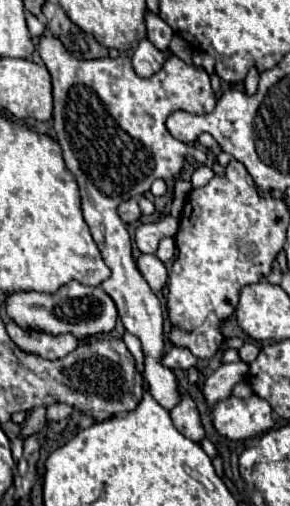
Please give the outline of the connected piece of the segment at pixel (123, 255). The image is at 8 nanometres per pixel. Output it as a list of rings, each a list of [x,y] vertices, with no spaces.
[[[42,36],[38,52],[52,76],[52,120],[58,144],[64,152],[64,162],[78,180],[84,220],[90,226],[106,266],[112,270],[112,276],[102,282],[102,288],[116,302],[126,330],[140,338],[144,346],[144,378],[150,396],[170,412],[182,400],[182,394],[176,374],[162,364],[162,306],[158,296],[148,290],[144,276],[136,270],[130,234],[116,208],[120,202],[148,192],[156,178],[172,180],[178,176],[190,146],[168,134],[166,118],[176,110],[208,114],[212,102],[216,106],[216,94],[210,86],[208,74],[182,62],[178,56],[170,56],[154,76],[140,78],[128,56],[76,60],[54,36]]]

